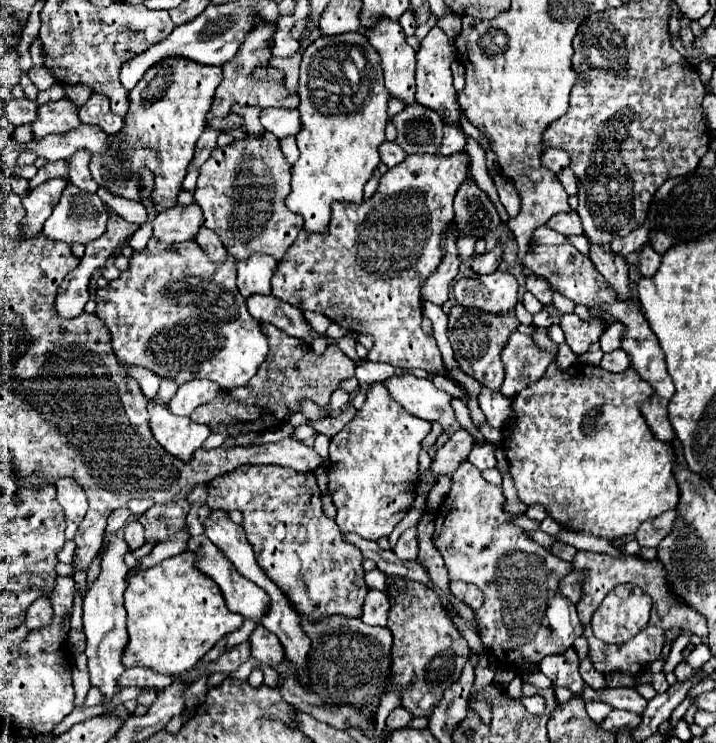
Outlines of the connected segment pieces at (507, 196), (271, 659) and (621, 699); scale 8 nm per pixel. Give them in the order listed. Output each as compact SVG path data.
M496 176L496 178L494 178L494 184L496 184L500 202L504 204L508 216L510 216L510 218L518 216L518 212L520 212L520 196L518 196L514 184L512 184L508 178L504 178L504 176Z
M258 626L250 634L250 650L254 658L268 666L278 666L284 660L284 650L280 650L280 642L276 642L276 636L264 630L264 626Z
M610 688L606 692L594 692L594 690L586 690L582 692L582 698L588 702L588 700L602 700L602 702L608 702L610 706L614 708L622 708L622 710L632 710L632 712L638 712L642 714L644 712L644 706L646 706L646 700L634 690L634 688Z

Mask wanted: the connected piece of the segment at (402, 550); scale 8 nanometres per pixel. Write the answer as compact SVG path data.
M416 526L402 532L394 552L396 552L396 556L400 560L416 560L416 556L418 556L418 532L416 532Z

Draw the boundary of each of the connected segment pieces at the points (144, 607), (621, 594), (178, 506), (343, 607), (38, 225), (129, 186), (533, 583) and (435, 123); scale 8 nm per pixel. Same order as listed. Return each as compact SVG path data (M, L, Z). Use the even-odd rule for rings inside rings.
M188 550L178 556L166 558L152 568L134 572L124 592L124 608L128 612L128 636L130 636L122 654L124 666L126 668L144 666L158 674L168 676L176 676L194 668L204 658L204 654L210 648L214 648L214 644L220 638L224 638L230 630L238 630L244 622L240 614L230 614L230 610L224 606L224 596L220 594L220 588L216 586L216 582L212 582L212 578L196 570L194 554Z
M620 584L594 612L590 626L594 636L606 644L620 644L636 636L650 618L652 598L632 584Z
M184 500L172 504L154 504L142 516L138 516L138 522L146 528L146 538L156 538L160 542L186 526L184 520L188 512L190 506Z
M240 466L232 474L216 476L208 482L208 508L216 510L240 510L244 516L242 528L248 536L248 542L254 548L256 562L266 572L270 580L274 580L280 590L292 602L292 608L306 616L308 622L320 622L328 616L340 614L346 618L360 618L360 610L364 604L364 596L368 594L368 586L364 582L362 568L362 552L344 540L338 524L324 516L320 504L320 490L312 478L312 474L296 472L284 466Z
M66 178L48 180L22 198L22 204L26 208L26 218L24 218L26 236L32 236L38 230L42 230L48 214L52 214L56 202L60 200L60 194L64 192L66 186L68 186Z
M168 58L160 62L156 70L148 70L128 94L130 110L124 116L124 126L116 134L116 140L104 154L92 154L90 174L96 184L110 190L114 196L142 202L140 170L148 168L154 176L154 208L158 212L174 208L220 80L220 68L196 66L196 62L184 62L182 58Z
M462 462L460 470L452 476L452 488L436 512L436 530L434 530L434 546L442 554L446 568L450 572L452 580L464 580L476 584L484 592L484 604L480 610L476 610L476 624L478 624L478 636L488 650L496 658L498 664L510 664L514 666L518 660L526 660L530 664L540 664L542 658L552 654L566 652L578 636L584 632L584 624L578 617L577 609L568 598L564 598L558 590L560 578L570 574L570 562L564 562L556 556L552 556L546 548L530 540L524 530L514 526L510 518L512 514L506 514L502 510L504 494L500 486L488 484L482 478L482 472L474 468L470 462ZM532 594L538 594L538 606L532 606Z
M414 104L404 108L392 118L398 130L398 144L408 154L436 154L442 142L440 116L434 110L424 110L424 106Z

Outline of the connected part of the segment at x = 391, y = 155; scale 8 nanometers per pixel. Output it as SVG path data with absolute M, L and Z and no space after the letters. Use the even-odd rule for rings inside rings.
M384 140L384 142L380 144L380 160L382 160L388 168L394 168L394 166L400 164L404 158L406 158L406 152L400 150L400 146L398 146L396 142Z

